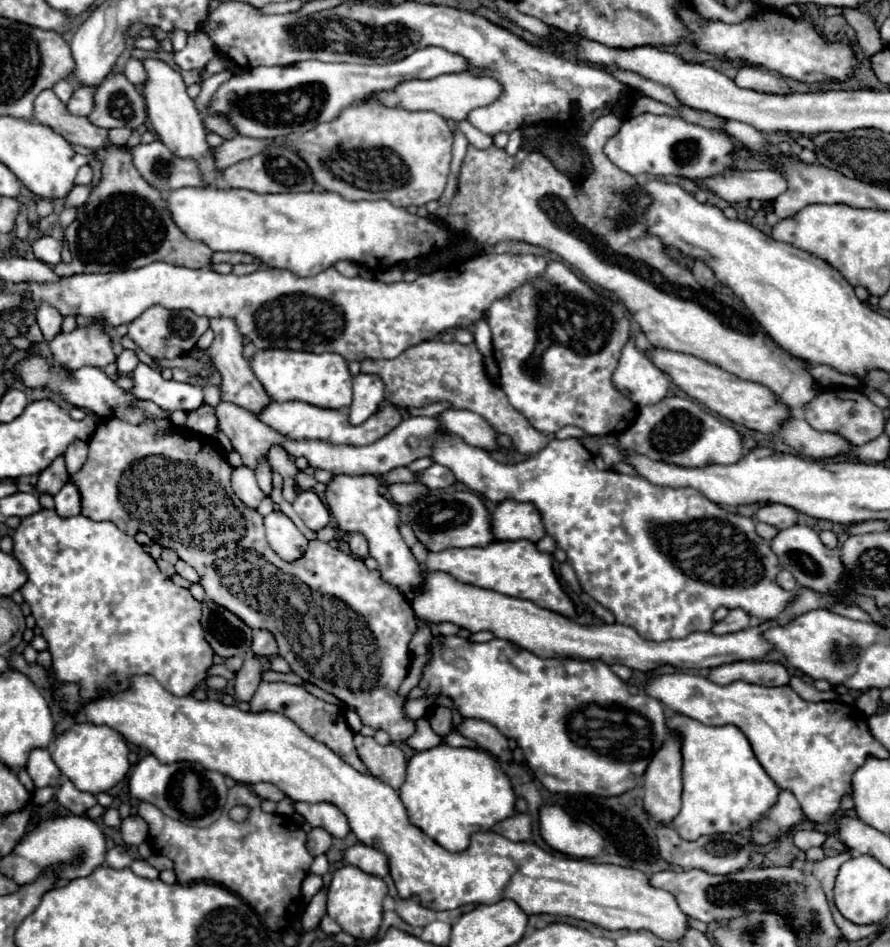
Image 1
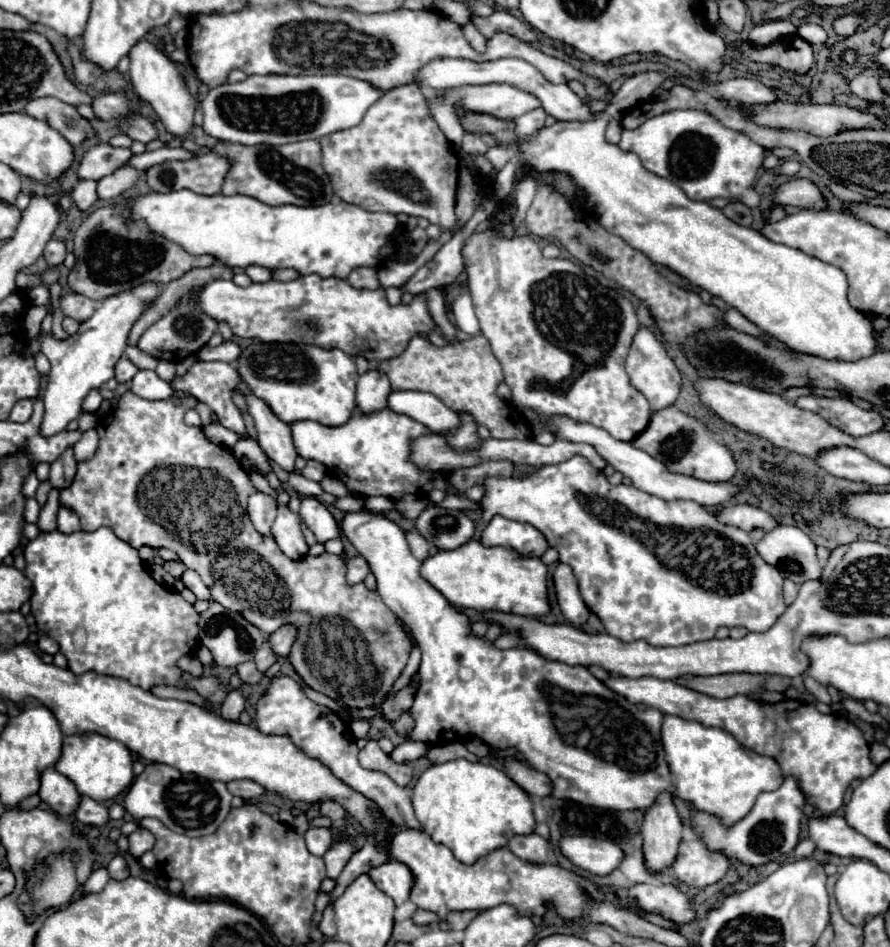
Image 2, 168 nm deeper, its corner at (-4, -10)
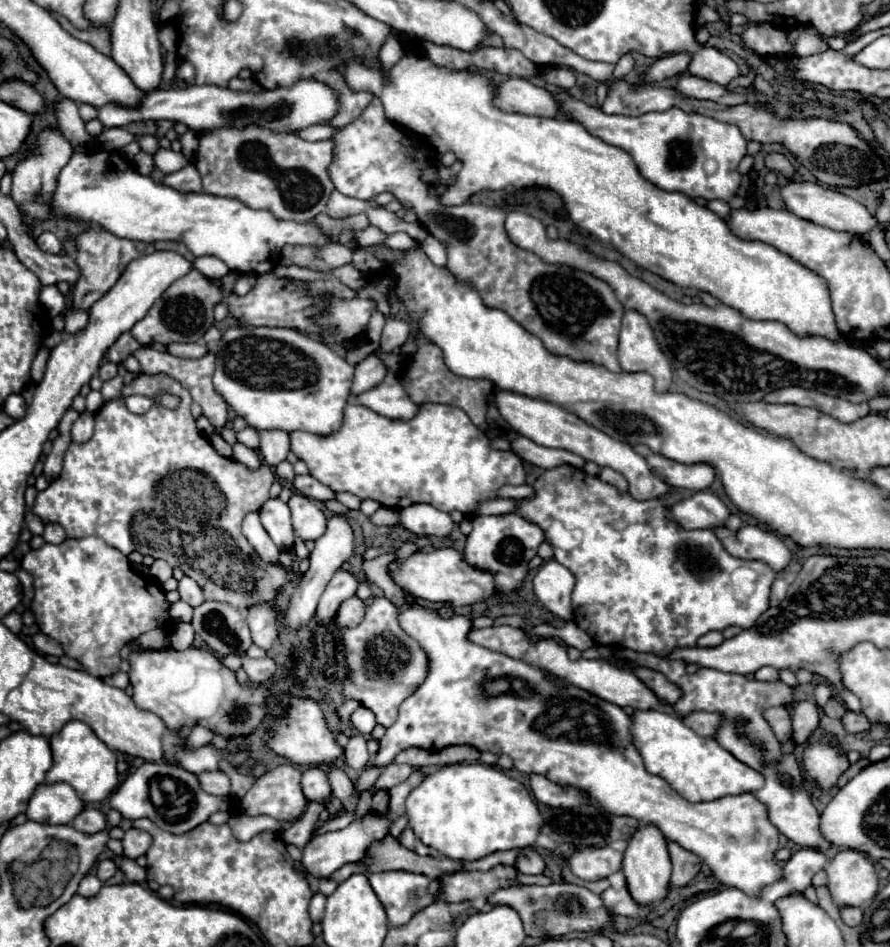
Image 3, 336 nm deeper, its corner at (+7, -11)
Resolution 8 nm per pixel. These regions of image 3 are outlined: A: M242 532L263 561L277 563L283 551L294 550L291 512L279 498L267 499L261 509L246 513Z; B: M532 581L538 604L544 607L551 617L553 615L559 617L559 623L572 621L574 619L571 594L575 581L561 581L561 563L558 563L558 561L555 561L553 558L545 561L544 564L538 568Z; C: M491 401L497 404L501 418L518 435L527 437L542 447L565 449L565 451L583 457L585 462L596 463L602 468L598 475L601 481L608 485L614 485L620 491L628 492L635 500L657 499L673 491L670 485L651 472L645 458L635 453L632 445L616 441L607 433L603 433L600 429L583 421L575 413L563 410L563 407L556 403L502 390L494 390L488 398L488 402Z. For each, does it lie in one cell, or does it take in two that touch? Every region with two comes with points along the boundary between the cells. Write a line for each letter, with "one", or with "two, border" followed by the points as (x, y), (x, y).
A: two, border (258, 511), (262, 527), (272, 542), (282, 551)
B: one
C: two, border (601, 467), (609, 466), (616, 470), (626, 480), (628, 491)

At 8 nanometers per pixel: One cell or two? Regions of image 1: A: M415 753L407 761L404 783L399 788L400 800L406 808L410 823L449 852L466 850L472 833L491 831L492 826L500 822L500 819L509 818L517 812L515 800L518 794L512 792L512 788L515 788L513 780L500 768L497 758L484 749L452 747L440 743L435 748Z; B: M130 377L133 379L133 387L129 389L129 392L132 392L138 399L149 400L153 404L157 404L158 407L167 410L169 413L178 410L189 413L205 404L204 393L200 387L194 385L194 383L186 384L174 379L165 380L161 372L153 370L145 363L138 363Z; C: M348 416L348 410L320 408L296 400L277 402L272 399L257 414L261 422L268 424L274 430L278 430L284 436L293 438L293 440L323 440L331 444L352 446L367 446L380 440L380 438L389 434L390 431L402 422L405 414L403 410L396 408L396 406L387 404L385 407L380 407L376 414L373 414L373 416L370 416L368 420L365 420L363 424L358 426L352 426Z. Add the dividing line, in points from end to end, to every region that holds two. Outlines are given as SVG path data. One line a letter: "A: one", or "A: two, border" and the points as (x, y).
A: one
B: one
C: one

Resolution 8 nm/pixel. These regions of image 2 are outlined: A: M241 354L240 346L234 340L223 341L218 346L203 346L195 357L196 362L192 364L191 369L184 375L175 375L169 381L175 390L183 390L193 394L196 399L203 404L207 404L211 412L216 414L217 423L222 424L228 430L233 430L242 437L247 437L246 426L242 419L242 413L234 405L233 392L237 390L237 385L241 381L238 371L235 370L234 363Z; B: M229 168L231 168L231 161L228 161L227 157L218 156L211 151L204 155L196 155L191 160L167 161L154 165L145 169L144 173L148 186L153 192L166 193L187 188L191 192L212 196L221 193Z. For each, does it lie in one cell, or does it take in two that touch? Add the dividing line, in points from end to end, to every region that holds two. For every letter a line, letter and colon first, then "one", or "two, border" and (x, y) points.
A: two, border (197, 359), (205, 361), (218, 360), (233, 364)
B: one

